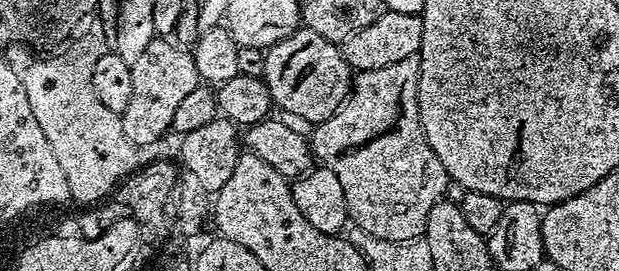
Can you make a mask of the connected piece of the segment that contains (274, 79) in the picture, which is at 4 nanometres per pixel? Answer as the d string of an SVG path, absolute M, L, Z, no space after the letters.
M299 27L298 31L293 32L288 38L284 38L278 44L273 44L271 48L265 49L264 56L266 56L266 61L262 64L263 73L261 72L261 75L270 91L271 101L281 111L301 114L312 122L327 120L339 108L342 101L350 95L352 69L343 58L341 47L320 38L320 34L312 34L312 30Z

